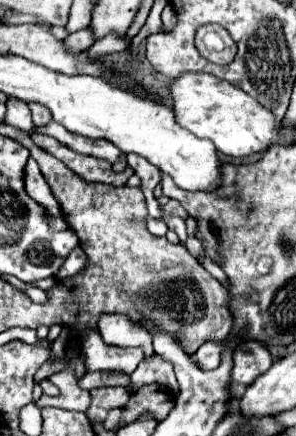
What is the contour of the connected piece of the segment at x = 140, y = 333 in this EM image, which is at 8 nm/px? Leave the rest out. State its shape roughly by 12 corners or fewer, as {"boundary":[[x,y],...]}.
{"boundary":[[102,313],[98,329],[106,343],[142,347],[152,355],[152,339],[142,321]]}

